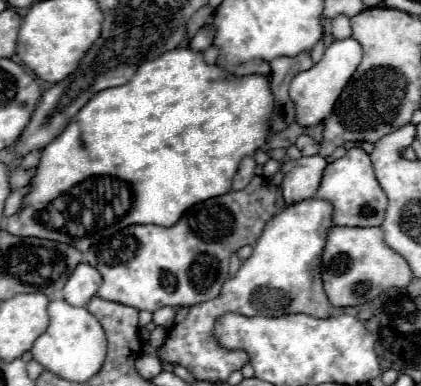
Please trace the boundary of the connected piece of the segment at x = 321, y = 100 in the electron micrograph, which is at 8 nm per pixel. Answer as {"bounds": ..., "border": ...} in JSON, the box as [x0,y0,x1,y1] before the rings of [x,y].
{"bounds":[289,38,361,126],"border":[[[345,38],[345,40],[333,42],[325,50],[323,58],[313,68],[309,68],[293,78],[291,88],[289,88],[289,96],[293,98],[299,126],[319,126],[331,116],[339,94],[343,92],[345,84],[349,82],[349,78],[357,70],[359,62],[361,62],[361,44],[355,38]]]}

